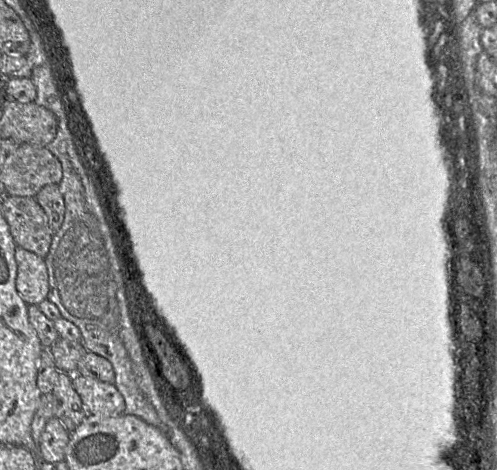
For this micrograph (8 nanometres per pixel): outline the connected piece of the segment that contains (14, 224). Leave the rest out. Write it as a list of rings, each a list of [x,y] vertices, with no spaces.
[[[8,195],[2,211],[16,245],[45,258],[55,233],[35,197]]]

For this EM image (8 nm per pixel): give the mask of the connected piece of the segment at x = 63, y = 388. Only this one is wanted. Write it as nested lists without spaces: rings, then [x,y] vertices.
[[[63,371],[55,374],[52,394],[56,399],[55,416],[63,423],[69,434],[73,432],[87,416],[87,411],[76,392],[72,375]]]

